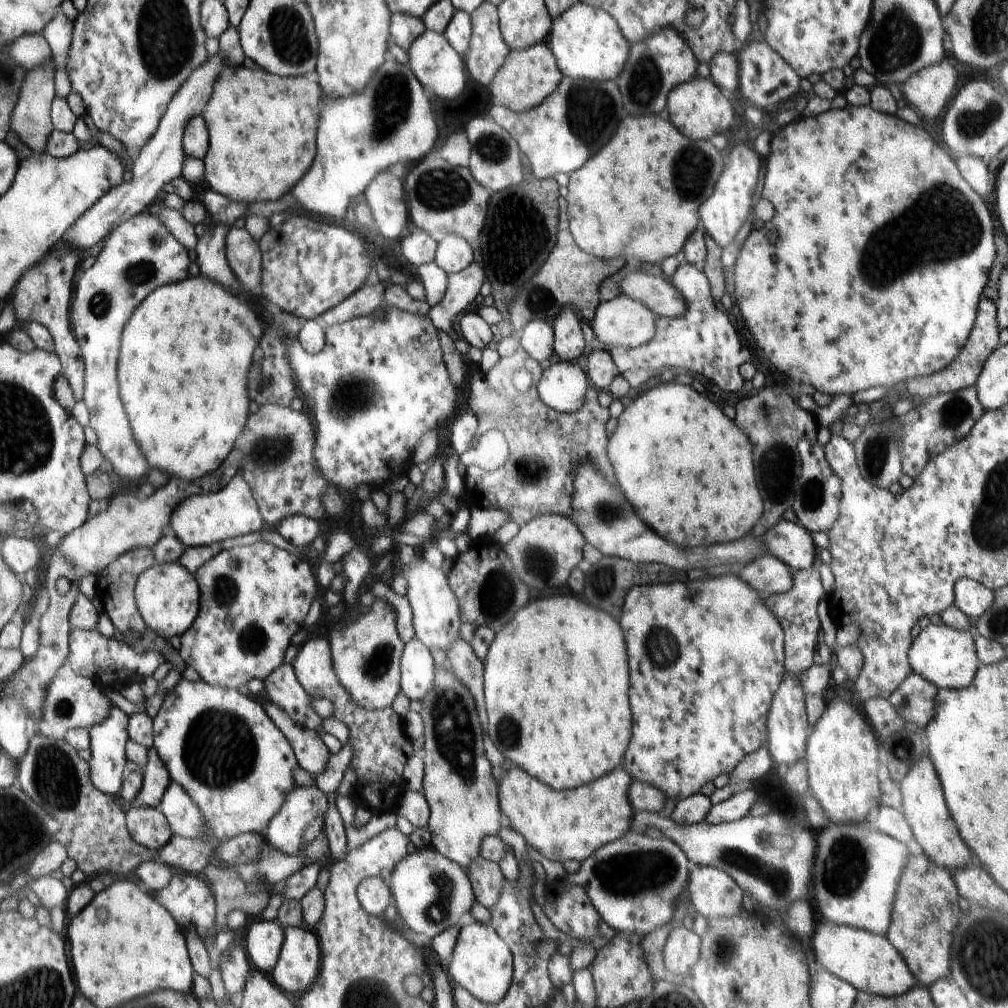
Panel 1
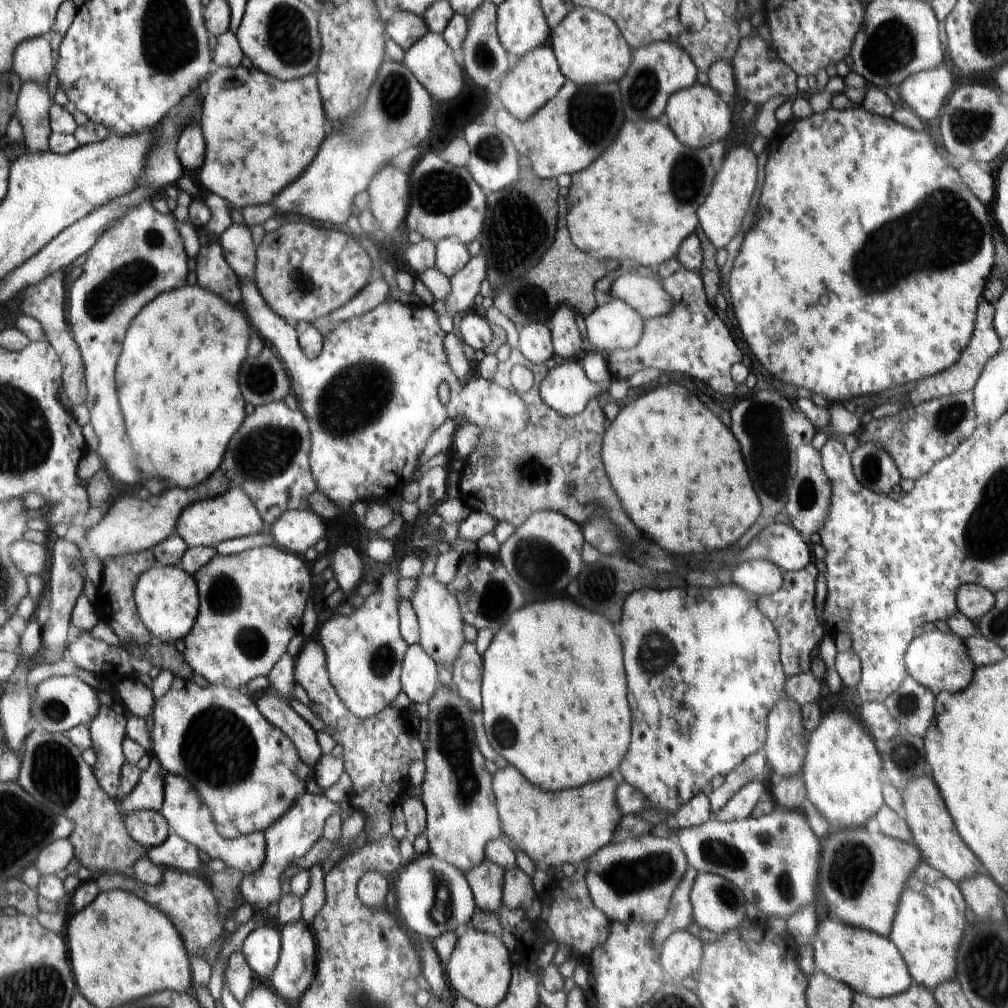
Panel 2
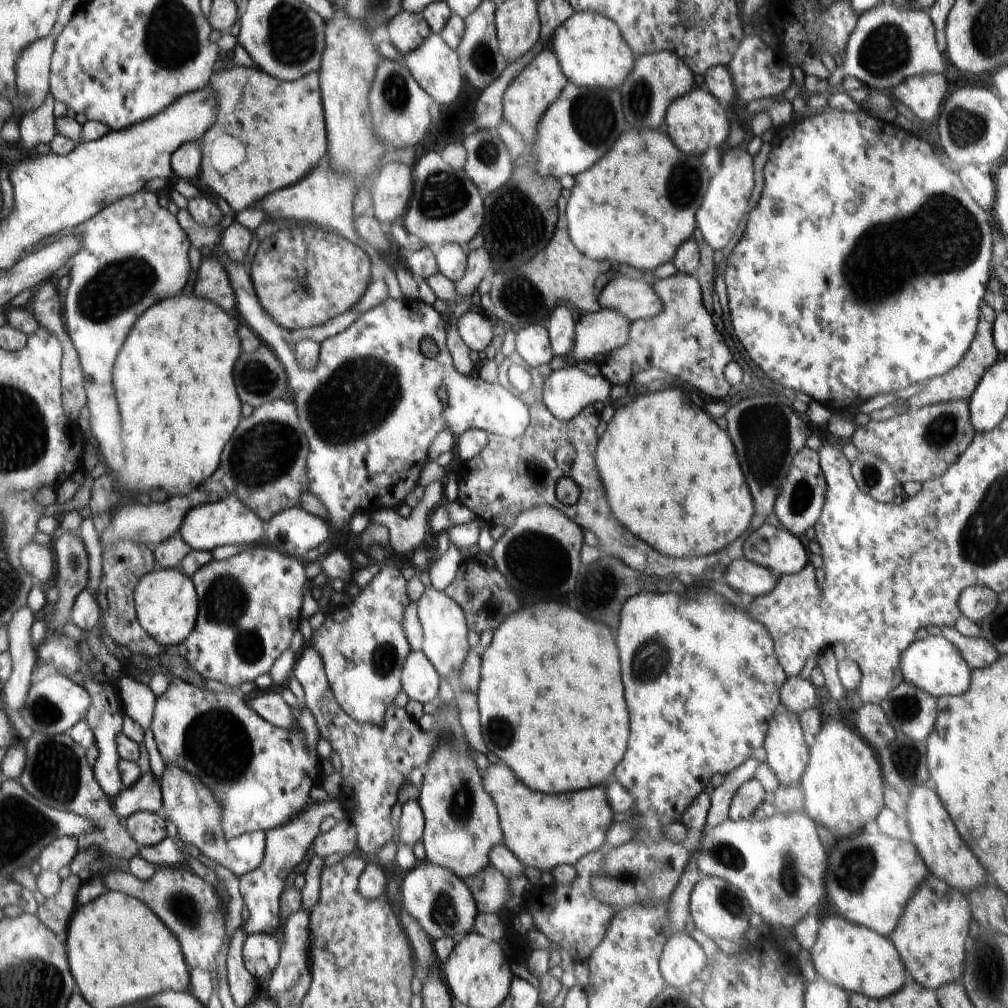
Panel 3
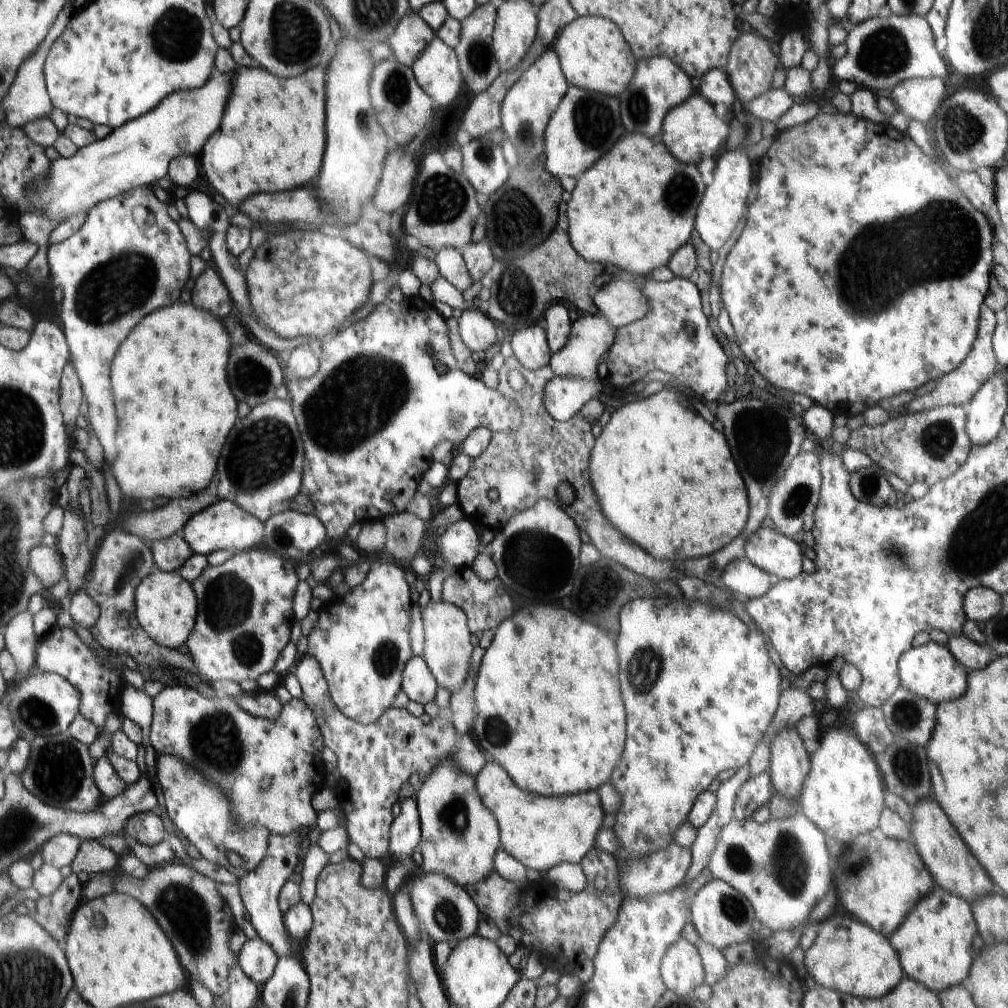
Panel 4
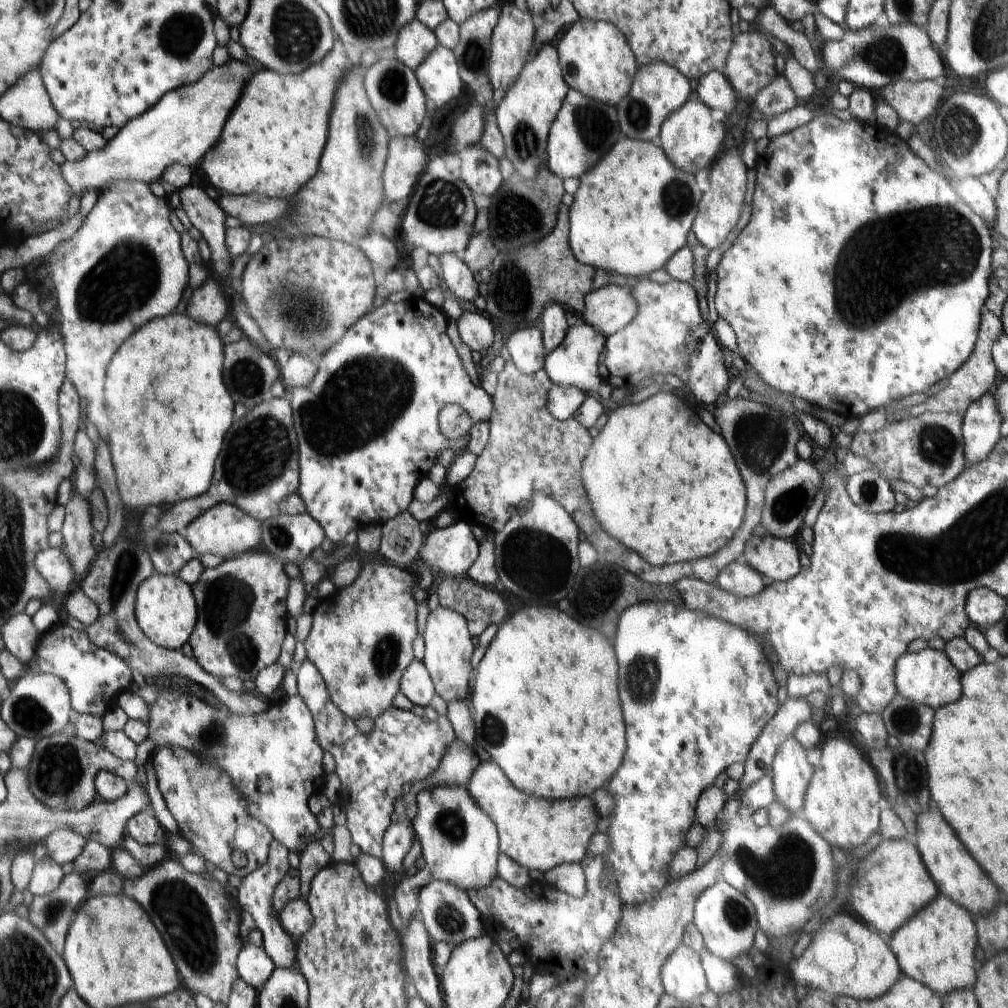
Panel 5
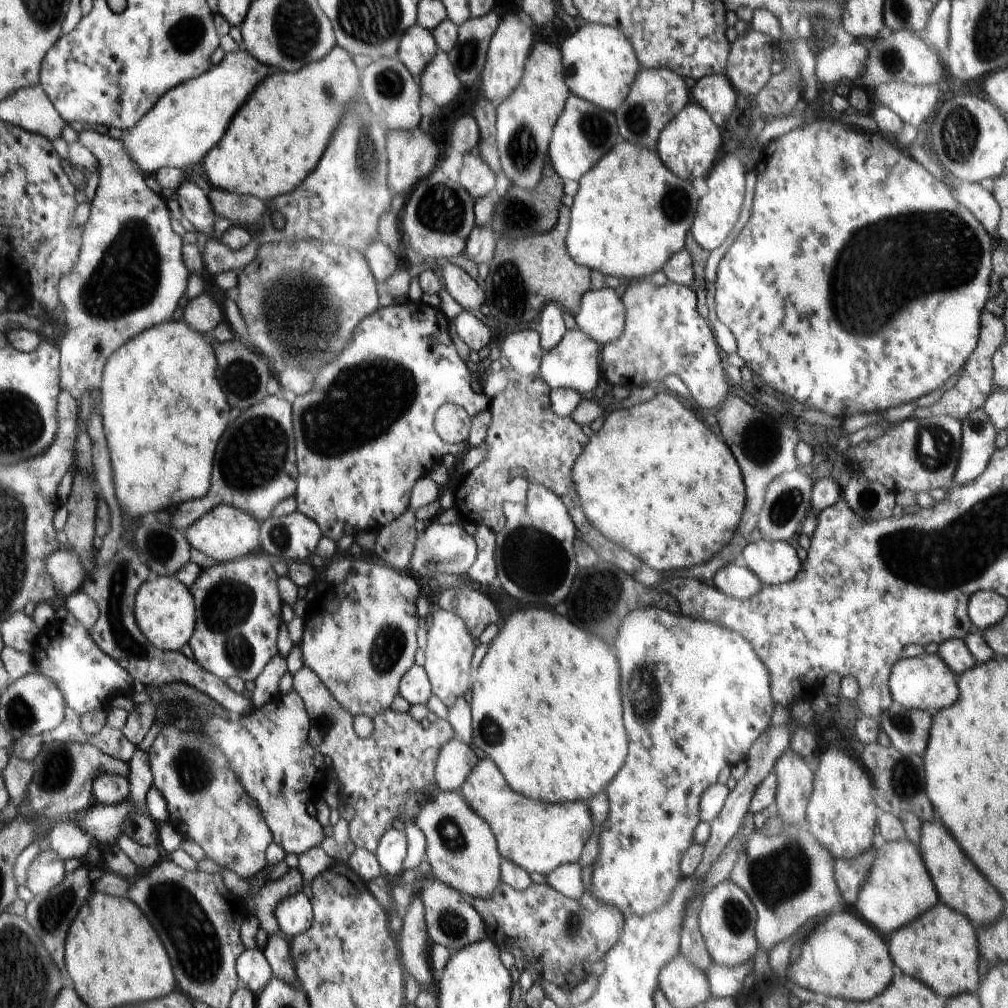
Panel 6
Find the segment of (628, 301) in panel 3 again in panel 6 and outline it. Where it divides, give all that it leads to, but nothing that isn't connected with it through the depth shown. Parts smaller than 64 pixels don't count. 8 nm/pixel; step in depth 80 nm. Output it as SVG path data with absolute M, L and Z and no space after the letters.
M607 287L588 290L582 296L575 320L578 328L596 344L614 342L625 332L626 304L621 291Z

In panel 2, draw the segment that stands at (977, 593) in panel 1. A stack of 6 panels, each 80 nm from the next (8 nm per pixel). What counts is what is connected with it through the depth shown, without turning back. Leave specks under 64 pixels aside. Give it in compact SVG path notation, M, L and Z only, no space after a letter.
M962 584L956 593L957 607L970 620L980 620L995 603L995 593L980 585Z

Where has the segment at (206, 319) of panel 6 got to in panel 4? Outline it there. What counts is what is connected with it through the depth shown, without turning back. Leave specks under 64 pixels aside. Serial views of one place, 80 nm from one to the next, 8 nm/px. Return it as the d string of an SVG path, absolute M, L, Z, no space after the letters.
M216 268L205 271L190 283L191 304L220 320L232 312L232 298Z

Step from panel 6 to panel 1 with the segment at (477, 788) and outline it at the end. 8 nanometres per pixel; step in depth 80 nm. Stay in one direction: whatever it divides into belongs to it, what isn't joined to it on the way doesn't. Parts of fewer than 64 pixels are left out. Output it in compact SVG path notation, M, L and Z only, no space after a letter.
M512 766L506 776L499 780L502 812L506 815L509 826L524 838L527 844L548 858L561 864L565 860L581 863L596 854L606 843L621 839L632 828L634 808L629 800L630 786L633 778L624 768L616 768L616 772L593 780L592 783L573 789L558 791L542 784L536 777L531 777L523 768Z

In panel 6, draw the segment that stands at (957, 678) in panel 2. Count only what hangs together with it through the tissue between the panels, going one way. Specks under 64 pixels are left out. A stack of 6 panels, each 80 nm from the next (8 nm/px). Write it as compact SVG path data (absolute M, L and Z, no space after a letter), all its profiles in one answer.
M924 652L915 658L898 660L893 668L893 677L890 679L889 686L894 701L900 706L926 710L933 718L938 710L948 708L958 700L957 677L938 654Z

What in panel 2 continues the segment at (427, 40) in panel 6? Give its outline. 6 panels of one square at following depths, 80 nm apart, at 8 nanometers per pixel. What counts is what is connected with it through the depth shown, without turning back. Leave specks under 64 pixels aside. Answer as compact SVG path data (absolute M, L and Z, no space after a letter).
M395 10L386 24L388 36L404 51L429 31L423 17L408 11Z

